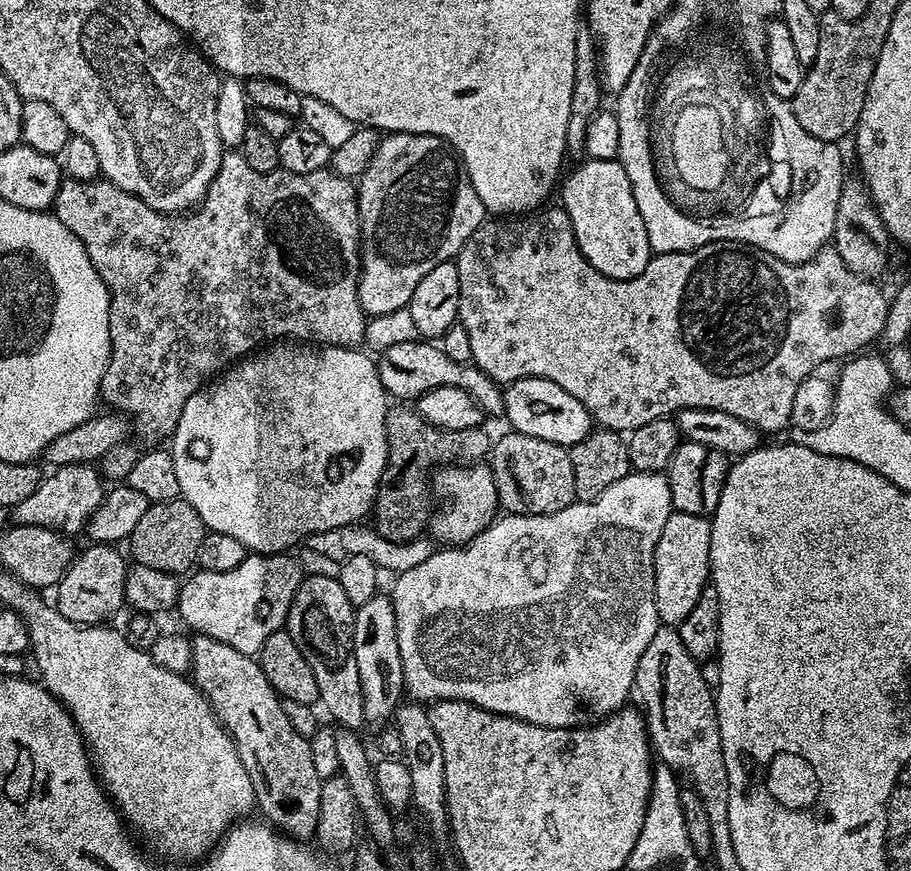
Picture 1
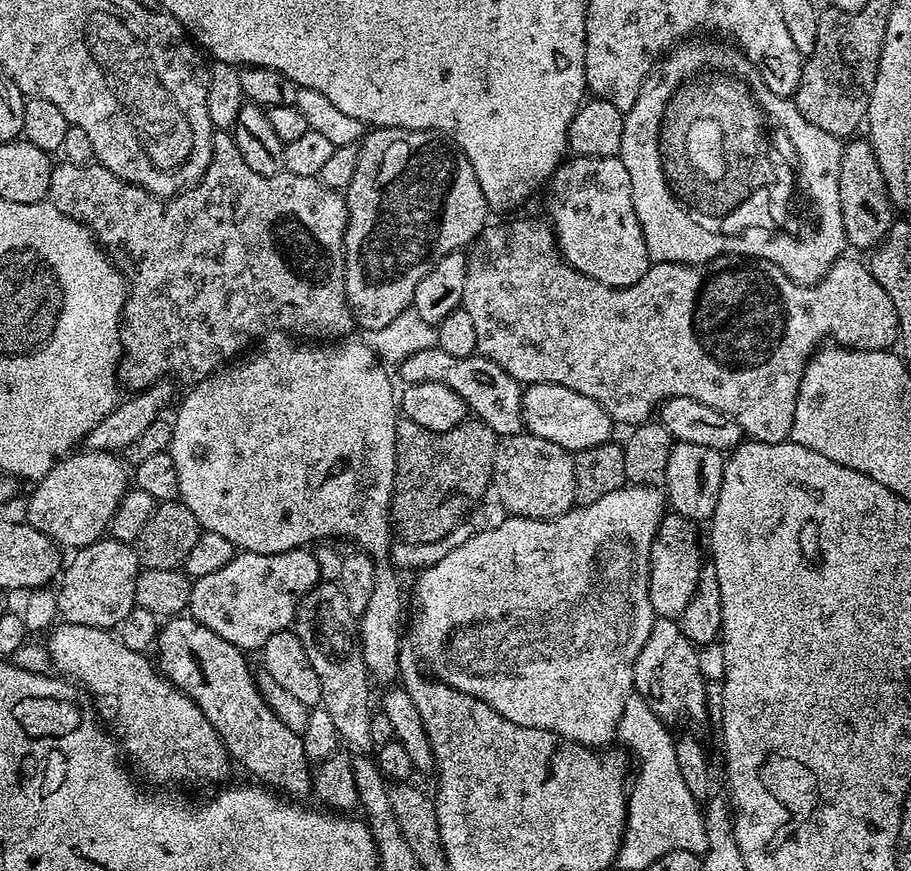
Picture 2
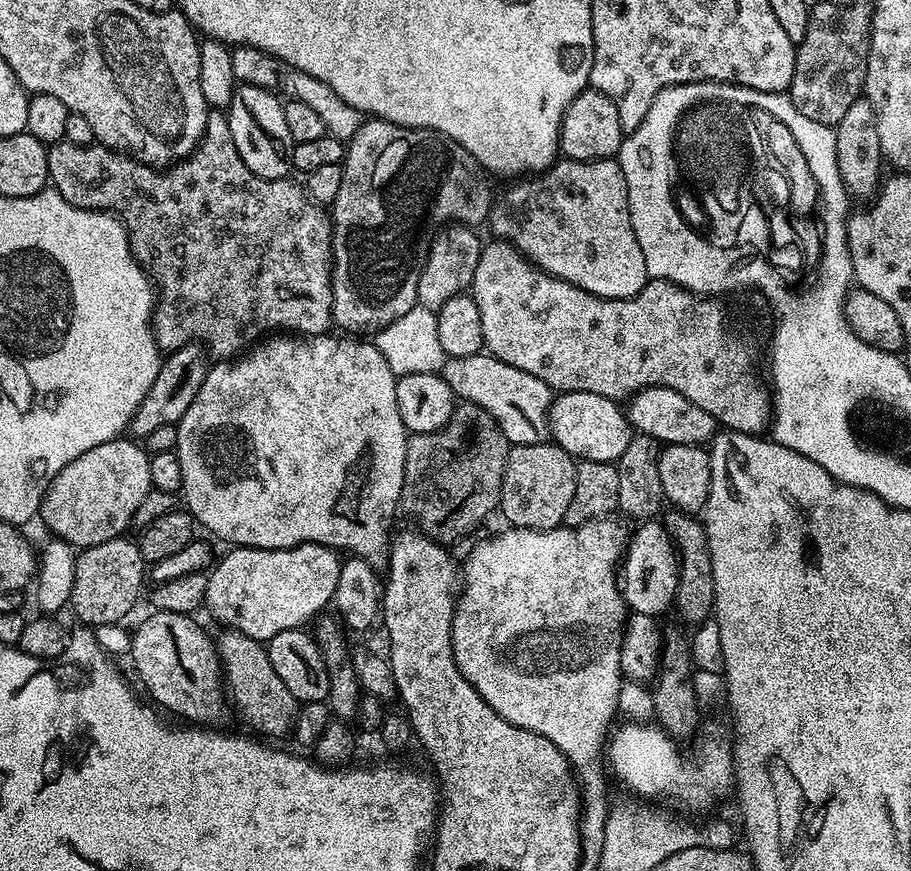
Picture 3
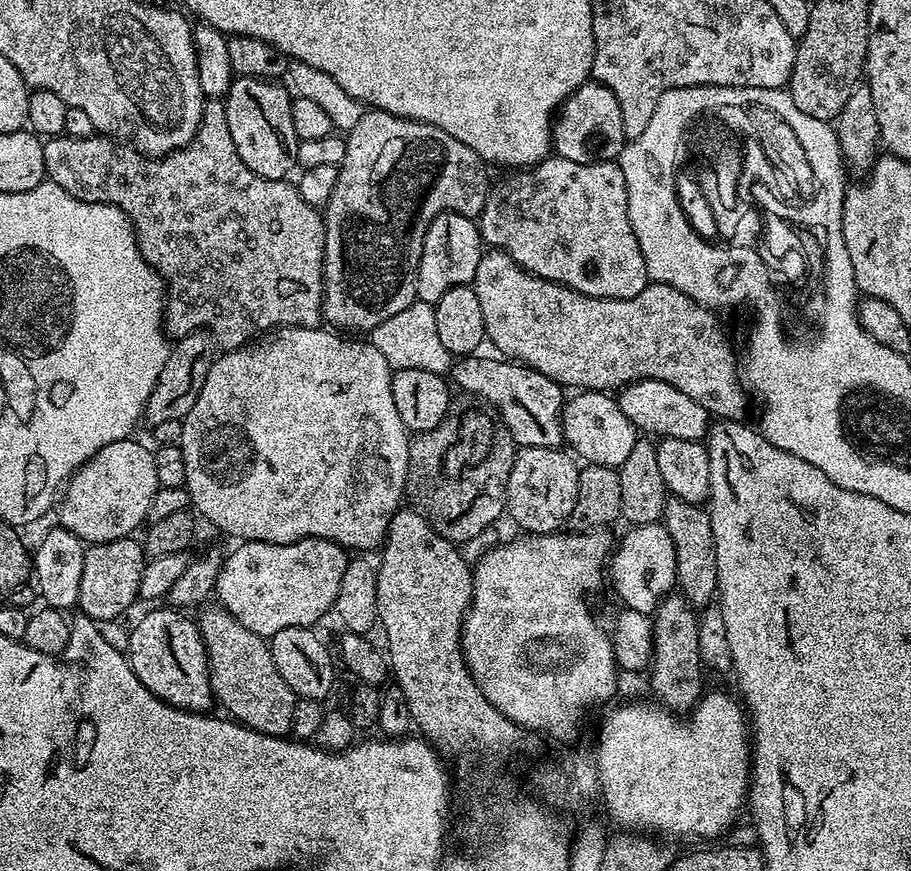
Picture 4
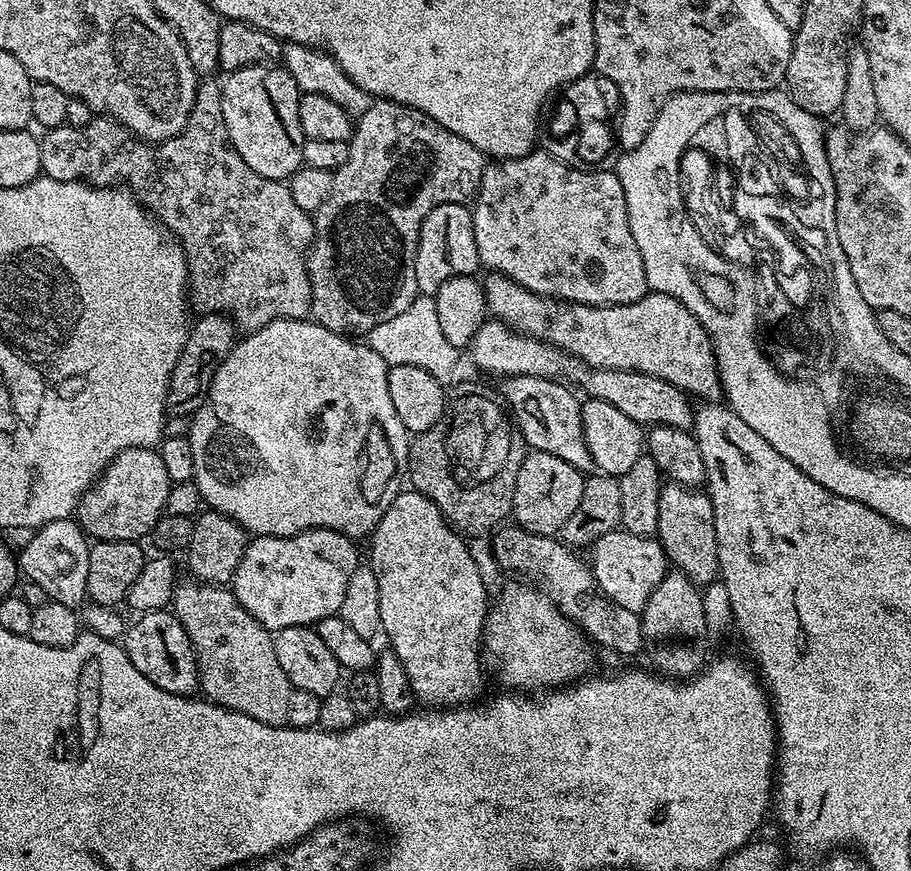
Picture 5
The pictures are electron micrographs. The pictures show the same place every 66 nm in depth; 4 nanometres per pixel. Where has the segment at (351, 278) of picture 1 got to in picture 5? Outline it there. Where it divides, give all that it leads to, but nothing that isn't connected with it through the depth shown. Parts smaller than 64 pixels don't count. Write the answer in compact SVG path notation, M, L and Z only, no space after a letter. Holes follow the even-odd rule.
M208 78L203 82L197 83L196 97L194 98L194 106L190 110L190 118L186 122L186 126L174 138L162 140L156 143L147 140L141 140L133 134L129 128L123 128L118 121L112 119L111 116L103 114L97 115L87 126L70 126L64 124L60 128L49 128L39 137L40 153L42 154L42 162L40 163L40 171L45 176L61 180L62 182L70 182L71 180L79 180L86 184L91 184L94 188L106 188L109 186L127 185L134 193L137 200L179 240L184 257L188 260L188 294L190 304L193 309L197 308L197 313L214 312L217 314L230 314L230 319L241 333L256 332L262 326L266 326L275 320L302 320L311 313L312 310L312 283L308 277L308 266L306 263L306 253L309 251L312 242L312 233L314 231L314 220L309 213L303 212L298 206L298 202L294 202L294 198L290 194L287 183L278 180L267 180L262 178L262 174L254 174L254 170L250 170L250 166L246 166L246 162L242 162L242 154L238 154L238 150L234 150L234 146L228 137L228 131L224 125L222 118L222 94L220 93L221 85L215 84L215 79Z

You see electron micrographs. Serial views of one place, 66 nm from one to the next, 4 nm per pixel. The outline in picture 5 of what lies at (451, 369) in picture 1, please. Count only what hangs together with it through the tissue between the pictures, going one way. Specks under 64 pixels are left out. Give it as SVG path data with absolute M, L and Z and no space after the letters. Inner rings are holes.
M509 376L501 384L504 385L500 392L504 395L503 403L510 413L511 423L519 439L521 436L529 444L529 449L554 454L554 458L570 462L570 466L579 472L588 474L593 471L592 455L584 437L582 404L579 399L576 401L577 393L567 383L541 376Z

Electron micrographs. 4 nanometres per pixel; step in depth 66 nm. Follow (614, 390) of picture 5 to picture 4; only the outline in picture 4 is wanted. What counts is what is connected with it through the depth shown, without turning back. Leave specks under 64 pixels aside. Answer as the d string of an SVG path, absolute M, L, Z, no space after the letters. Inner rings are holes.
M639 380L619 389L618 399L622 414L626 414L634 427L649 437L681 438L687 441L703 441L707 437L710 427L708 411L678 390L678 386L670 386L670 382Z

